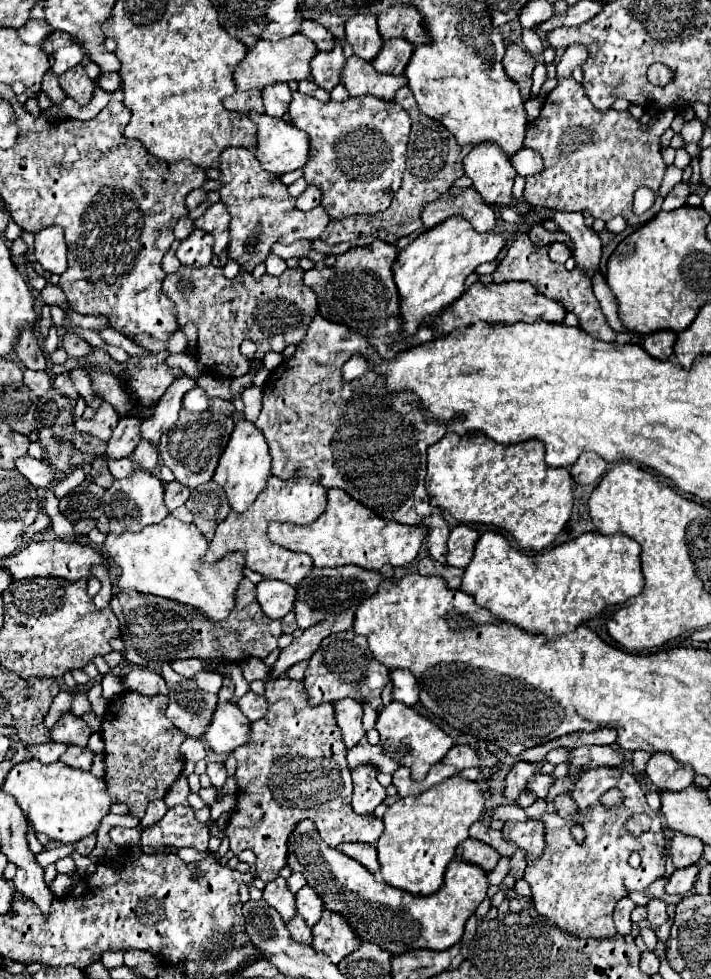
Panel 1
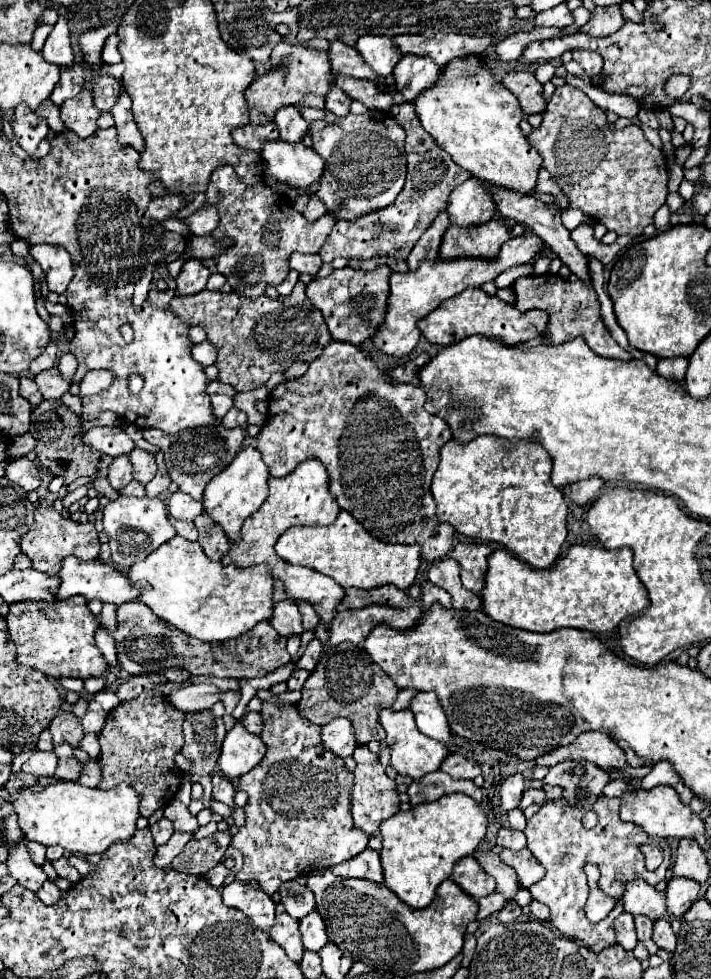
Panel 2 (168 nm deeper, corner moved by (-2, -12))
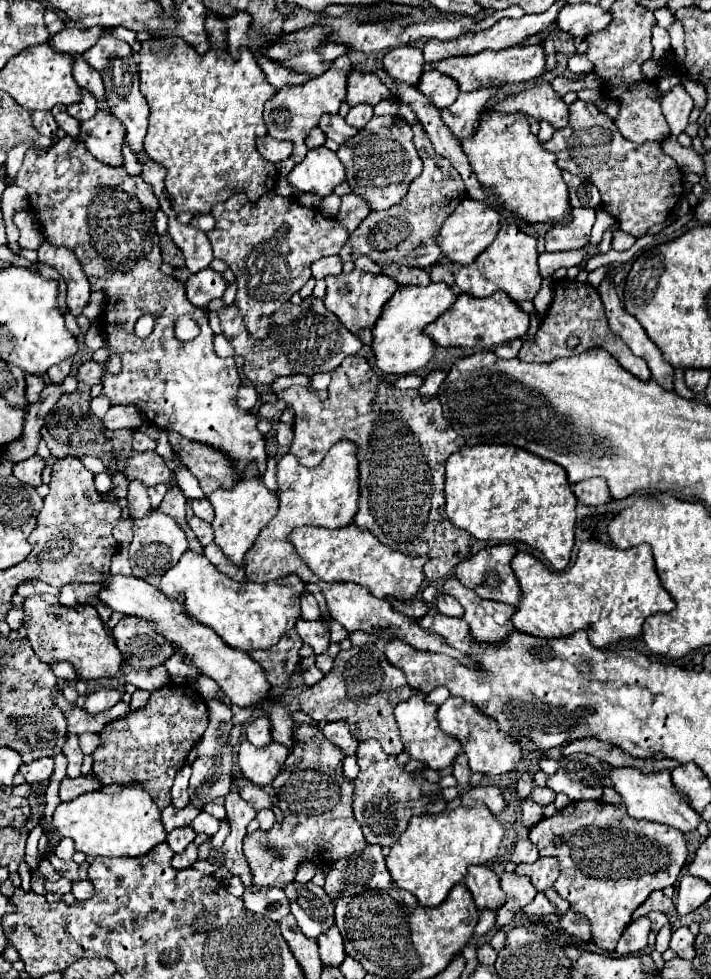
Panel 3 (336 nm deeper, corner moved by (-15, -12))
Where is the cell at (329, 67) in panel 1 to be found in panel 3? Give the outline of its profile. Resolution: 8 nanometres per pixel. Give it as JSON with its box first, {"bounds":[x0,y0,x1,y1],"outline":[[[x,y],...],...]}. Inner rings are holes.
{"bounds":[346,104,374,128],"outline":[[[360,104],[360,106],[352,106],[348,116],[346,116],[346,122],[354,128],[364,128],[368,124],[368,120],[374,116],[372,112],[372,106],[368,104]]]}

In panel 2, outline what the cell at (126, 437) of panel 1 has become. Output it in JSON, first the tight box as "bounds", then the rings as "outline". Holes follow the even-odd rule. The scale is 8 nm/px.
{"bounds":[109,456,133,492],"outline":[[[119,456],[119,458],[115,458],[115,462],[111,464],[111,468],[109,468],[109,482],[111,482],[111,486],[119,492],[123,486],[127,486],[131,480],[133,480],[133,476],[131,476],[131,462],[129,462],[129,458],[127,456]]]}

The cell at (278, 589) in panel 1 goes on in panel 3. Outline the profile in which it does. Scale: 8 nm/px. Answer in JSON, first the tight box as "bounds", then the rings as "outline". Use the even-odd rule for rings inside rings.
{"bounds":[294,620,330,654],"outline":[[[298,620],[294,630],[298,632],[298,636],[302,638],[302,642],[310,644],[314,648],[314,654],[320,654],[328,648],[330,644],[330,632],[326,628],[326,622],[306,622],[306,620]]]}

